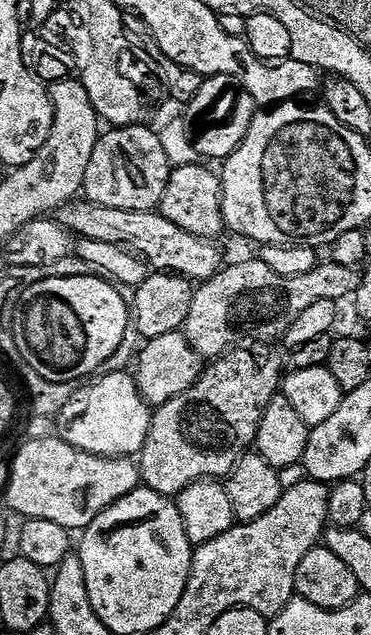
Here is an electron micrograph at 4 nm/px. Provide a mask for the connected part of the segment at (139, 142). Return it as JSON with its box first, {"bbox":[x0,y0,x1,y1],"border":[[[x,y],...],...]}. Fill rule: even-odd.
{"bbox":[81,124,172,212],"border":[[[147,124],[116,126],[100,133],[89,168],[85,168],[81,194],[86,201],[105,204],[105,208],[125,208],[133,212],[155,210],[165,196],[165,184],[169,184],[172,169],[155,130],[151,131]]]}

